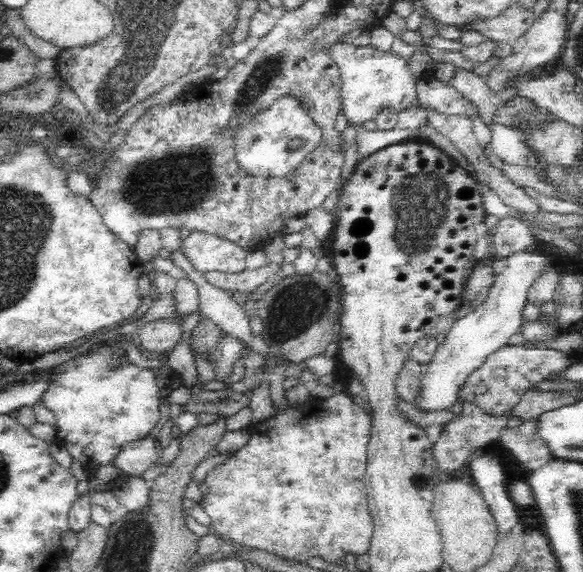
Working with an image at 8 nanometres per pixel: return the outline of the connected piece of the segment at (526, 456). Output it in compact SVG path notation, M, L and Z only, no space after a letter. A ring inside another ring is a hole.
M535 421L524 422L515 428L501 428L498 441L515 456L526 471L540 468L552 458L549 445L541 438Z

